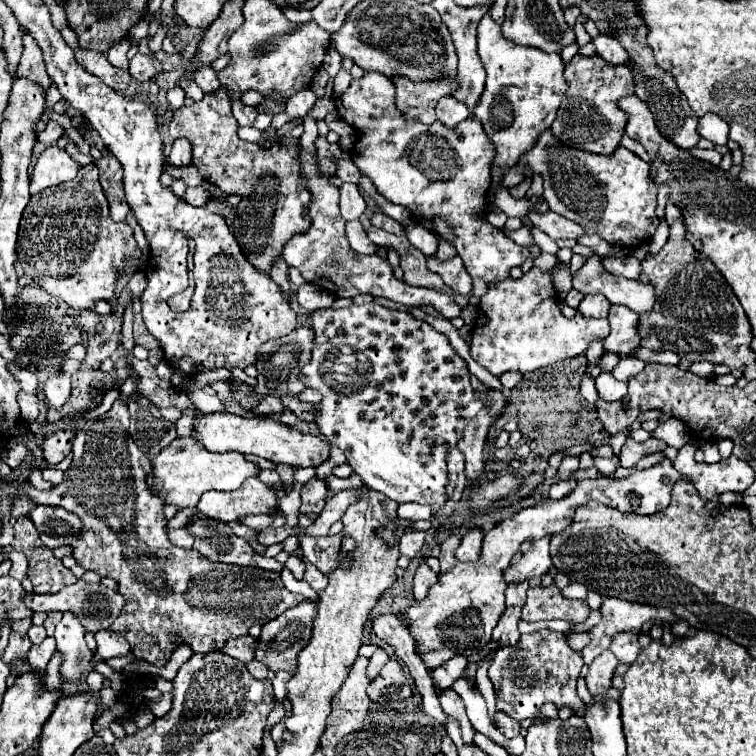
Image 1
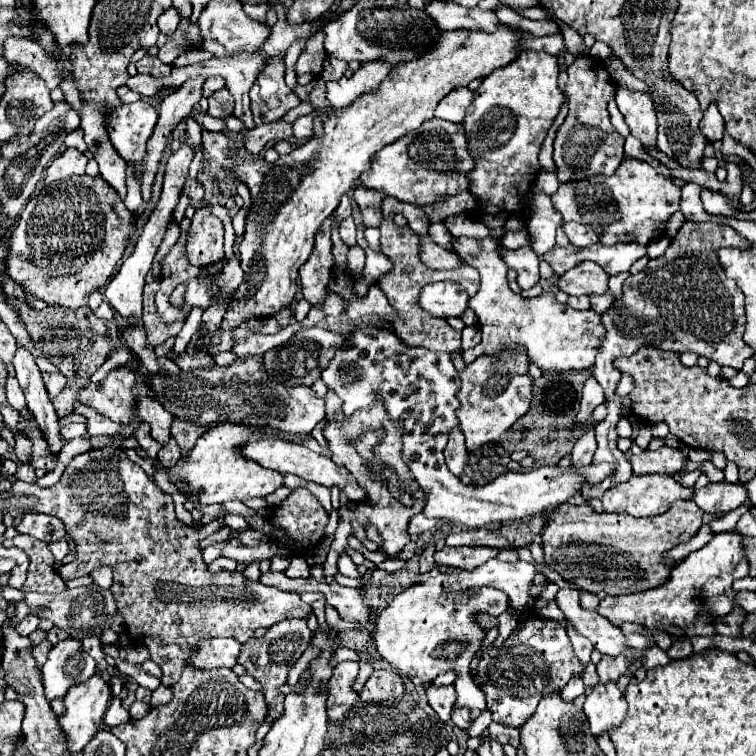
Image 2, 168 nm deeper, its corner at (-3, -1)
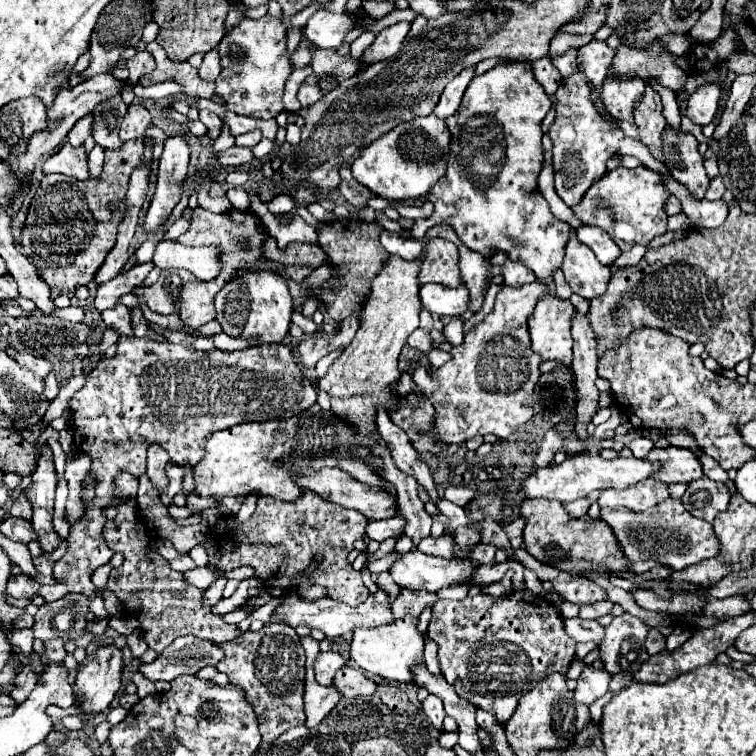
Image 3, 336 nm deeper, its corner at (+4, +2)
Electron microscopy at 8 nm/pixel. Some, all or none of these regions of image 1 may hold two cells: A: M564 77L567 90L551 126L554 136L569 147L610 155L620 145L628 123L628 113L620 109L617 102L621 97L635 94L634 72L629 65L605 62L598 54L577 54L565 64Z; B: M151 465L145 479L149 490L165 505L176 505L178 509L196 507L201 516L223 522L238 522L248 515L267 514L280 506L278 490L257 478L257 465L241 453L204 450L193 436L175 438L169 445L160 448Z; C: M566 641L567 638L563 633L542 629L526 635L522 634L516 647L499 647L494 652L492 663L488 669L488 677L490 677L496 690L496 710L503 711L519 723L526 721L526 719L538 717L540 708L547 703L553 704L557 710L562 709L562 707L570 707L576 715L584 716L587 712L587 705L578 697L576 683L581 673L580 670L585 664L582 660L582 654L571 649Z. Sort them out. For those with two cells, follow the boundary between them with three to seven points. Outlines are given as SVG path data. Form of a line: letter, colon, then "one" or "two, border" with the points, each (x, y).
A: one
B: two, border (256, 478), (249, 476), (238, 487), (229, 491), (206, 490), (196, 506)
C: one

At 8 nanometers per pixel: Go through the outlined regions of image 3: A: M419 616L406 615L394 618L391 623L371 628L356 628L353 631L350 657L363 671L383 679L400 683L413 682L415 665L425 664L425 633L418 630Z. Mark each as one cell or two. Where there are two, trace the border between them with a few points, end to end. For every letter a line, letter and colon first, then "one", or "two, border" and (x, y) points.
A: one

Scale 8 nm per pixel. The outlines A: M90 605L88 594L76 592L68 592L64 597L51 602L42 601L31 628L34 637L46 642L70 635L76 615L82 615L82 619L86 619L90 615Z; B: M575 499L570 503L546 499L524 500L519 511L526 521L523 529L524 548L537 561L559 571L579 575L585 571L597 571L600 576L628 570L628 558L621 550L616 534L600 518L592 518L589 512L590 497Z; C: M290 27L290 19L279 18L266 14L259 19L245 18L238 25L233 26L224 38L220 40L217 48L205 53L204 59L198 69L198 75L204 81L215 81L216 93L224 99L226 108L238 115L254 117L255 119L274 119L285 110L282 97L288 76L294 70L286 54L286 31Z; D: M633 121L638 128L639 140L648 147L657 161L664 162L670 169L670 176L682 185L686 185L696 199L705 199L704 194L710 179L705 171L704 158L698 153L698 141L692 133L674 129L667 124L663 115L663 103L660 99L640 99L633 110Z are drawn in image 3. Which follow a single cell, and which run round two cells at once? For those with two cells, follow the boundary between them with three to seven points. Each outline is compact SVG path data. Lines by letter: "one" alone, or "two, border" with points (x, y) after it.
A: one
B: two, border (564, 504), (565, 510), (572, 516), (585, 514)
C: two, border (217, 48), (221, 71), (215, 80)
D: two, border (666, 123), (660, 134), (662, 141), (661, 153), (664, 161)

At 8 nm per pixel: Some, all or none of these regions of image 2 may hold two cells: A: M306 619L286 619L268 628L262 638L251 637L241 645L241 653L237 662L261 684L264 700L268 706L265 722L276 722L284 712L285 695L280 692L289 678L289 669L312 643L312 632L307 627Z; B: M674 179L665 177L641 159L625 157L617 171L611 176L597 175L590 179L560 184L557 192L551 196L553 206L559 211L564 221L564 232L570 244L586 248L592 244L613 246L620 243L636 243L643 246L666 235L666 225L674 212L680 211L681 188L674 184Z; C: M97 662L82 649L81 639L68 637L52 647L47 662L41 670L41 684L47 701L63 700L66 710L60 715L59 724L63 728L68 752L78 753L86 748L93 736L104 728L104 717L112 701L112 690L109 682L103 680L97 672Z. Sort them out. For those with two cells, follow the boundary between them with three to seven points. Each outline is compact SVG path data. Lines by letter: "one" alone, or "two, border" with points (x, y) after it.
A: one
B: two, border (564, 222), (578, 220), (590, 225), (598, 233), (600, 242)
C: two, border (96, 671), (87, 679), (72, 686), (62, 699)

